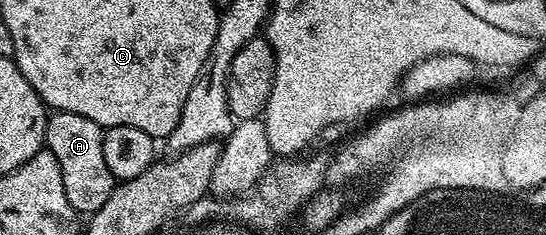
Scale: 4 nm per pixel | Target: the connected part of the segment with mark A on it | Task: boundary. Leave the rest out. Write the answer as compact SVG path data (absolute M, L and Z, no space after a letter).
M66 110L50 113L45 124L45 146L53 153L55 160L59 160L67 200L81 216L91 216L103 208L115 185L111 168L107 168L107 160L103 157L104 135L105 130L95 120L87 120L87 116Z

